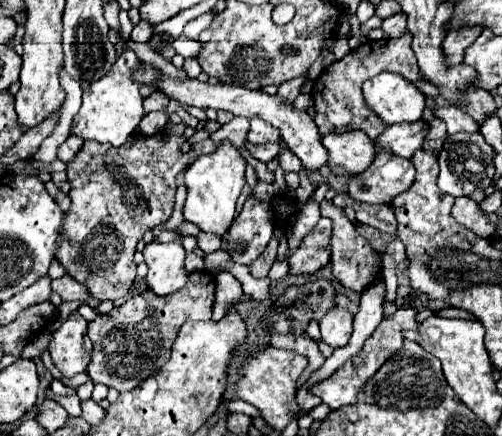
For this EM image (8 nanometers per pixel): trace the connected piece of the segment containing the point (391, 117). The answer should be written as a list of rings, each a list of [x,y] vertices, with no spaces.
[[[379,73],[363,83],[365,105],[387,125],[421,119],[425,95],[395,73]]]

